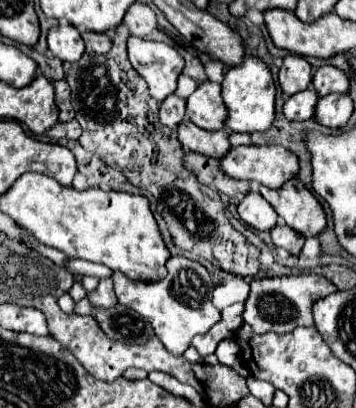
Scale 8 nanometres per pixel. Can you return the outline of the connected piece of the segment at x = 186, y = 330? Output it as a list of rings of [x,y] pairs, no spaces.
[[[185,256],[169,258],[169,272],[163,280],[143,282],[143,280],[131,280],[125,274],[115,272],[113,284],[117,300],[129,306],[131,310],[139,312],[141,316],[145,316],[151,322],[157,338],[173,356],[181,356],[191,346],[193,336],[205,334],[221,318],[219,310],[211,304],[213,280],[209,270],[197,260],[189,260]]]

